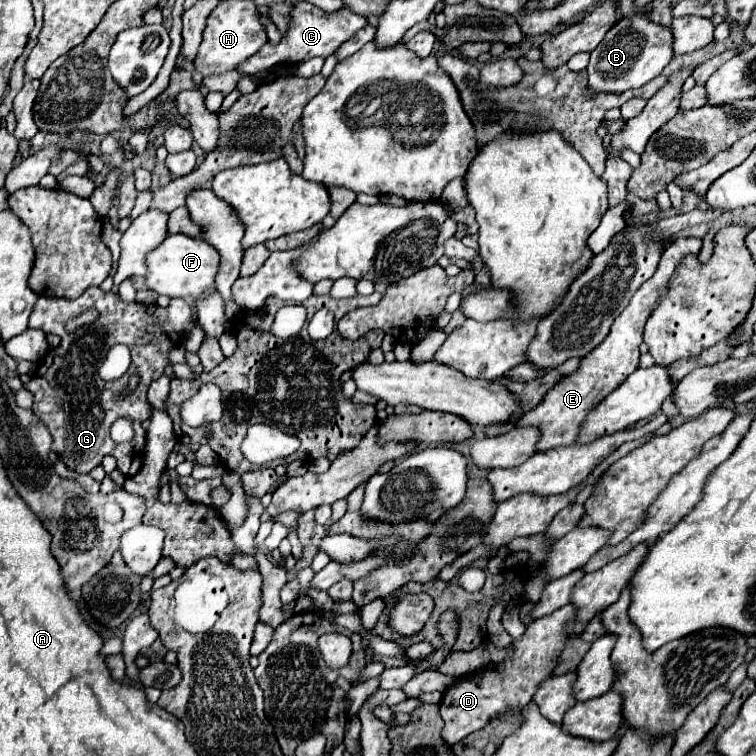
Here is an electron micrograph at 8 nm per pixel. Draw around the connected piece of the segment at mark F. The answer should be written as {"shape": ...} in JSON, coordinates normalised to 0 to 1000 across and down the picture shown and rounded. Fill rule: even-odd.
{"shape":[[[224,311],[213,327],[194,337],[194,380],[218,393],[242,393],[253,398],[271,396],[284,388],[284,364],[290,361],[292,335],[269,316],[245,311]]]}

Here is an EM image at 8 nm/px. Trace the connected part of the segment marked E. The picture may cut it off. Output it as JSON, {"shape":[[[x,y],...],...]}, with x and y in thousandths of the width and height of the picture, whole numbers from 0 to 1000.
{"shape":[[[898,313],[885,332],[877,332],[874,345],[869,351],[869,358],[861,369],[856,369],[843,388],[837,390],[832,406],[813,422],[806,443],[795,454],[795,459],[787,459],[779,470],[774,470],[766,480],[766,488],[734,507],[726,520],[721,520],[718,530],[694,546],[684,562],[708,562],[716,565],[716,586],[710,589],[713,597],[724,597],[729,591],[739,589],[755,589],[763,583],[763,573],[769,570],[769,560],[776,554],[776,549],[800,528],[813,512],[819,512],[832,493],[837,493],[845,485],[845,456],[851,451],[851,433],[869,406],[869,401],[882,390],[882,377],[888,366],[893,364],[893,356],[909,337],[922,337],[927,329],[927,316],[922,313]]]}

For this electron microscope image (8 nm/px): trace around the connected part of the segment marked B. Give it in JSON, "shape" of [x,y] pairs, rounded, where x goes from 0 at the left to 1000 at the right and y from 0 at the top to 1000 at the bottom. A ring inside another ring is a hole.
{"shape":[[[843,15],[837,22],[821,22],[784,65],[776,86],[779,112],[795,123],[824,123],[829,118],[843,118],[872,102],[890,75],[888,36],[877,36]]]}

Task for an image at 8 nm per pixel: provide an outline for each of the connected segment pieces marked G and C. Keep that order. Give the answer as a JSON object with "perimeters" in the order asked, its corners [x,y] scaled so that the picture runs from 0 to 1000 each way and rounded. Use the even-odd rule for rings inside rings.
{"perimeters":[[[[118,380],[104,396],[91,398],[91,396],[78,396],[78,393],[52,393],[46,401],[46,409],[41,414],[38,422],[38,433],[49,433],[49,435],[60,435],[65,440],[75,440],[81,446],[81,456],[78,462],[67,464],[67,483],[62,483],[62,472],[54,478],[54,483],[49,485],[44,501],[33,509],[44,522],[46,522],[46,533],[44,533],[44,544],[49,546],[49,552],[62,562],[62,567],[70,575],[70,597],[102,626],[118,626],[123,618],[128,618],[134,612],[134,607],[139,602],[149,602],[155,607],[155,620],[165,628],[165,631],[176,631],[189,612],[192,604],[192,567],[189,567],[189,557],[194,557],[202,546],[200,533],[194,530],[194,512],[200,504],[210,501],[218,491],[218,485],[226,483],[224,478],[224,467],[226,462],[242,451],[242,446],[250,440],[250,435],[255,435],[261,430],[261,422],[255,419],[253,406],[242,398],[242,396],[226,396],[221,406],[210,406],[210,403],[192,403],[192,401],[165,401],[155,388],[142,385],[136,388],[131,380]],[[115,409],[128,409],[131,419],[120,427],[120,430],[110,430],[104,433],[99,440],[91,440],[86,433],[94,422],[99,422],[102,417],[107,417]],[[152,454],[165,454],[173,462],[173,485],[171,491],[149,504],[136,504],[131,499],[131,485],[142,470],[142,464],[147,462],[147,456]],[[173,496],[184,496],[184,507],[179,512],[179,517],[165,520]],[[155,552],[173,552],[179,557],[179,578],[171,586],[152,586],[144,578],[144,565],[149,562],[149,557]]],[[[396,4],[396,9],[388,9],[385,15],[385,36],[380,46],[364,62],[353,57],[345,67],[340,67],[340,73],[335,73],[335,78],[324,81],[316,94],[335,99],[340,94],[358,91],[366,83],[398,83],[411,75],[435,75],[456,52],[464,52],[480,36],[485,36],[485,25],[462,15],[459,9],[443,17],[433,17],[411,4]]]]}

